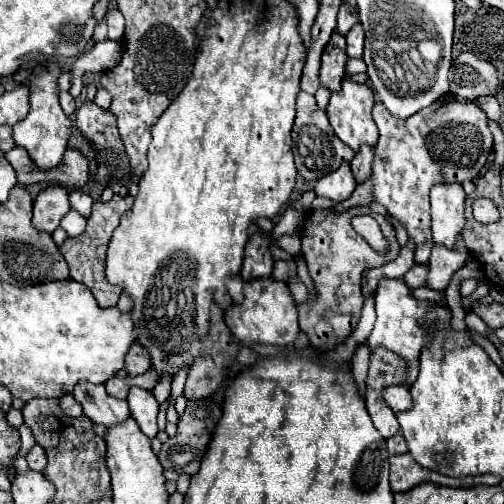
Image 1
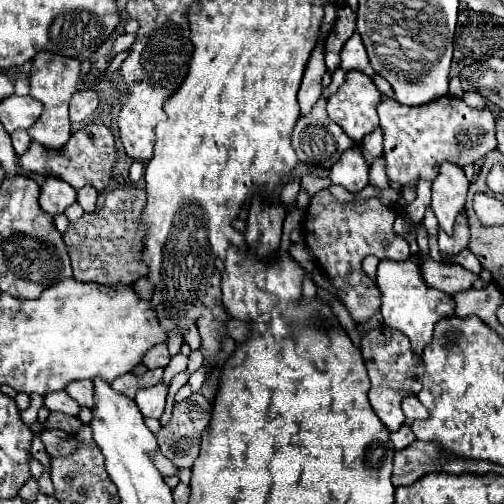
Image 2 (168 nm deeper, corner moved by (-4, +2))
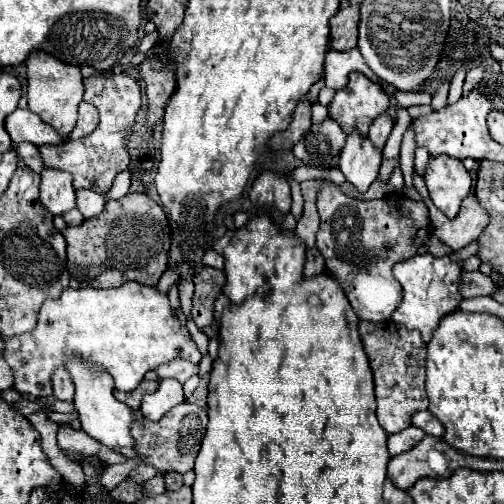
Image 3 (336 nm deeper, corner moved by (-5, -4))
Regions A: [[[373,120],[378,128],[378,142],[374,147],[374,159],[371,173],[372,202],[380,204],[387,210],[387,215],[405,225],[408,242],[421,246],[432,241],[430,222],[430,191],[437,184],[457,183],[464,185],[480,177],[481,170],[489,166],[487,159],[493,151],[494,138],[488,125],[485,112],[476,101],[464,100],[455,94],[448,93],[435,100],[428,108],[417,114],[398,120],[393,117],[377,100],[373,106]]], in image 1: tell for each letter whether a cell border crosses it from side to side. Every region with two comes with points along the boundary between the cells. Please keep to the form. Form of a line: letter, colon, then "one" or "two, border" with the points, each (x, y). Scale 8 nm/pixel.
A: one

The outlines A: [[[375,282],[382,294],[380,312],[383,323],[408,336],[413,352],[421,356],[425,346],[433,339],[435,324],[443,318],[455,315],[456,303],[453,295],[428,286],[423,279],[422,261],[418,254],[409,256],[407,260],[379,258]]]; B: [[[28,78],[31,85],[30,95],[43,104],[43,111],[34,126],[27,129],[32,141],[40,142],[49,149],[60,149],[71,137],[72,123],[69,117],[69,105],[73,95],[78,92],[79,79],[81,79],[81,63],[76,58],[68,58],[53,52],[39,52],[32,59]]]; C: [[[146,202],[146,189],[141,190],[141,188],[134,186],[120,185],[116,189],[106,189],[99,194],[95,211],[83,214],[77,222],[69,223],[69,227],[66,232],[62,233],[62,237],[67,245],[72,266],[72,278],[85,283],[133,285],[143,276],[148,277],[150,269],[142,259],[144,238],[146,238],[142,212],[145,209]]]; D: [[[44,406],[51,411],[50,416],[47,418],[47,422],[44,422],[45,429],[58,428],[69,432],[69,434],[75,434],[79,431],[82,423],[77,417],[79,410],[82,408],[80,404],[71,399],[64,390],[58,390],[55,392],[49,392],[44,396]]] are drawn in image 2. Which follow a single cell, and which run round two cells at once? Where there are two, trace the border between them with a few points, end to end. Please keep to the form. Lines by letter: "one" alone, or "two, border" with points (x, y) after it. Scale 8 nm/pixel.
A: one
B: one
C: one
D: two, border (51, 411), (63, 411), (76, 416)

